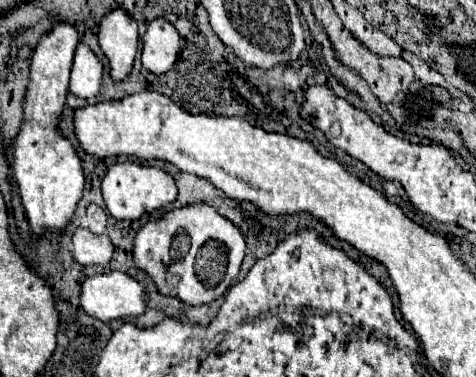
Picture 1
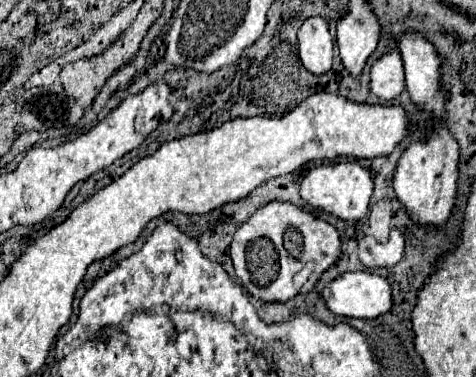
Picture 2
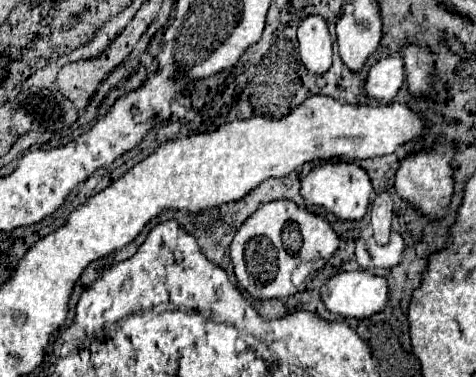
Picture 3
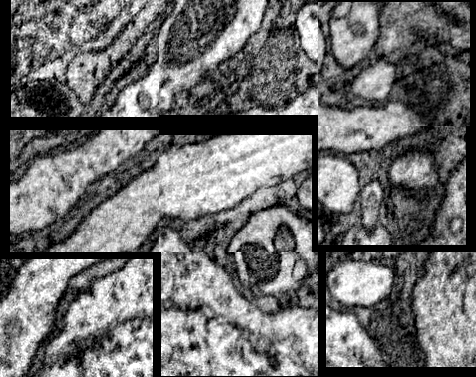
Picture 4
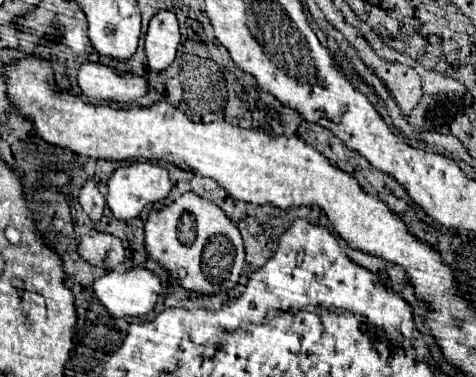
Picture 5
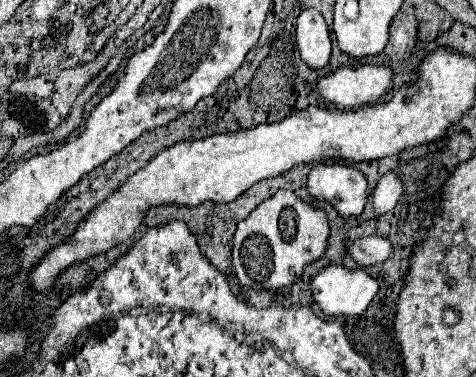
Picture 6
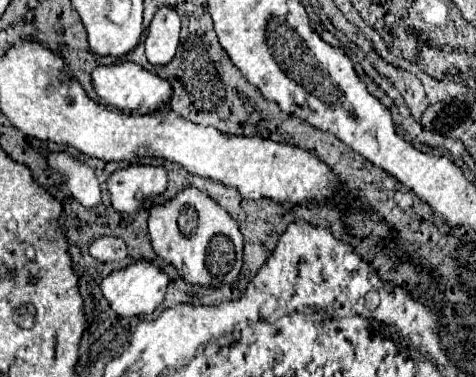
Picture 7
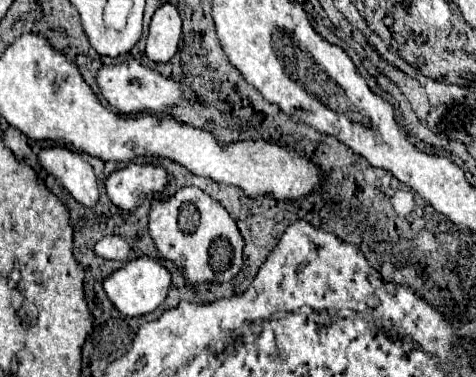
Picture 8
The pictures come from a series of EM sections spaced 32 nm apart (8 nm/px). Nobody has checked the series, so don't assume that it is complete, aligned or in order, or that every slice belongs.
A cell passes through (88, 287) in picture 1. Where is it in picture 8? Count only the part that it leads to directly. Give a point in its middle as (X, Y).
(141, 288)

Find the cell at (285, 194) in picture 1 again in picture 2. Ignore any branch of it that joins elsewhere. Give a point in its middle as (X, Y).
(8, 331)

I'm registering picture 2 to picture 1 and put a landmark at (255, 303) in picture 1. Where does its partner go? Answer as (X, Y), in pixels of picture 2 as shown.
(220, 303)

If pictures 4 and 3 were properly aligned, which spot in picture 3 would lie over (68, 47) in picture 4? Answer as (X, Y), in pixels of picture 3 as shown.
(57, 57)

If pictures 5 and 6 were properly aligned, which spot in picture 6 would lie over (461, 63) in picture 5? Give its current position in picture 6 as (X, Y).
(14, 63)

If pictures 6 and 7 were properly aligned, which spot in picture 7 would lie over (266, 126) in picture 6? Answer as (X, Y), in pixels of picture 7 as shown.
(209, 126)

